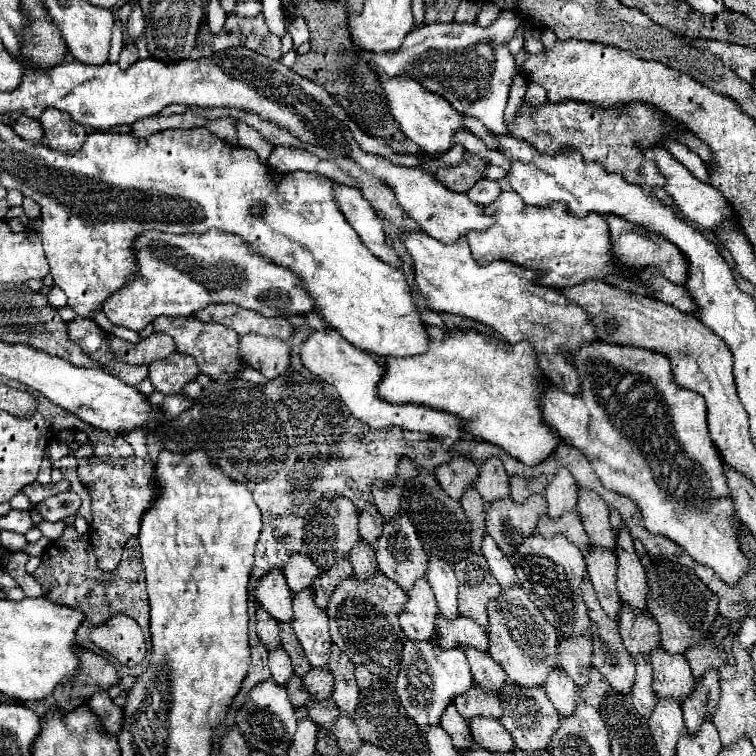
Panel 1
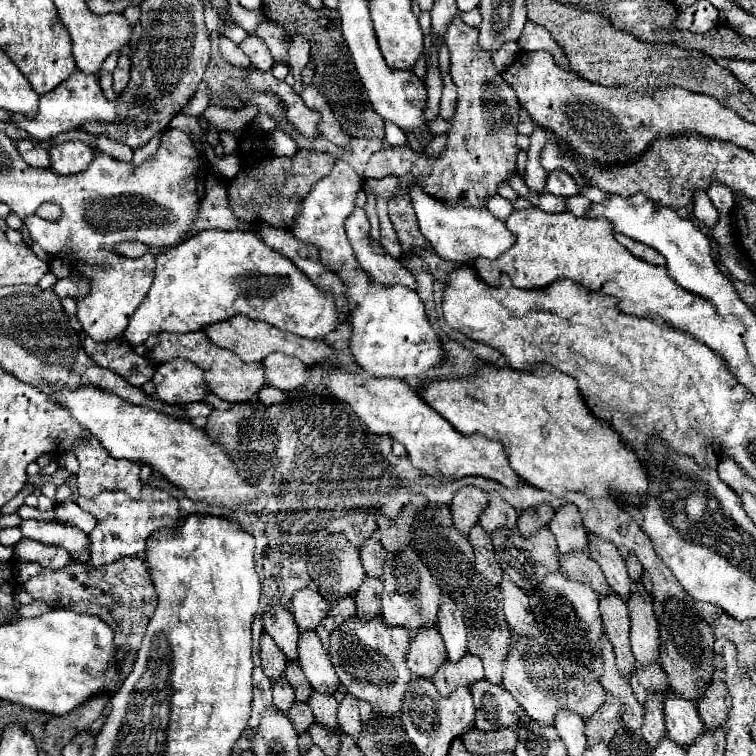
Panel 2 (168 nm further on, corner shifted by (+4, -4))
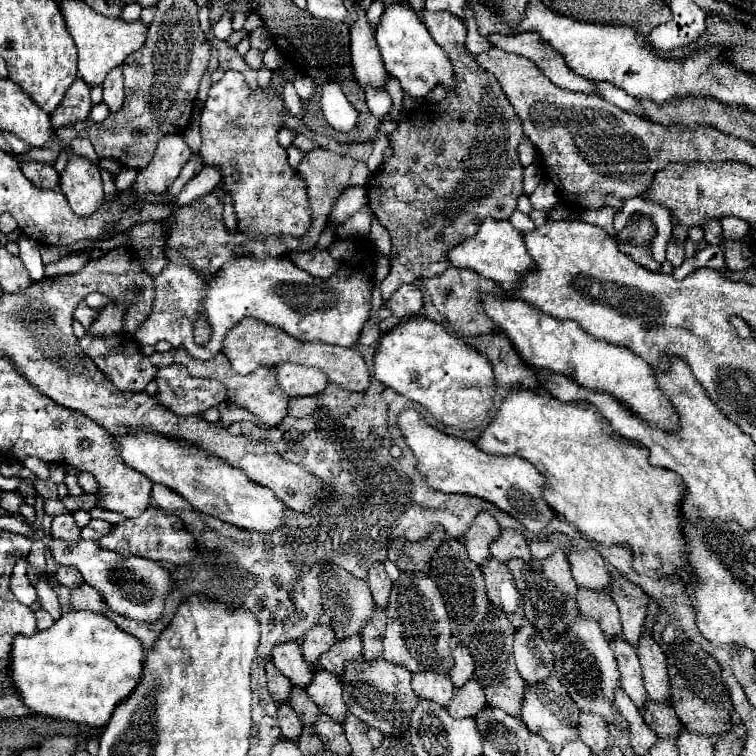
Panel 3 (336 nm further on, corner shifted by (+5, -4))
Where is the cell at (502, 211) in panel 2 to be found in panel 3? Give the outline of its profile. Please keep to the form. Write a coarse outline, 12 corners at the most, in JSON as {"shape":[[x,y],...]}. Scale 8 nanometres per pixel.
{"shape":[[520,210],[510,218],[512,226],[520,232],[532,232],[536,228]]}

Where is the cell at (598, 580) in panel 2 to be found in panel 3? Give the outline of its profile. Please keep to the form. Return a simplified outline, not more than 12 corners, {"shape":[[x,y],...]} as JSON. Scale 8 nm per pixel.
{"shape":[[580,588],[580,612],[596,620],[608,640],[622,636],[620,614],[610,596]]}

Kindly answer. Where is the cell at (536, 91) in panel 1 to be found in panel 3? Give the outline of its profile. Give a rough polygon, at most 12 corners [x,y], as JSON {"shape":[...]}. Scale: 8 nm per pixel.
{"shape":[[540,182],[530,194],[534,210],[550,210],[558,202],[552,182]]}

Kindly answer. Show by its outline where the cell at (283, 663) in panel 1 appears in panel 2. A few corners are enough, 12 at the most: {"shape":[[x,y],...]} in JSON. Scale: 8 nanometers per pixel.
{"shape":[[273,682],[273,704],[287,714],[295,700],[289,682]]}

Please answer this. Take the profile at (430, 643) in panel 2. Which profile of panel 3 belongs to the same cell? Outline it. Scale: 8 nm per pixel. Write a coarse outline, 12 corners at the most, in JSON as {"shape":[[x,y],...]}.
{"shape":[[416,672],[416,696],[448,708],[454,686],[448,676]]}

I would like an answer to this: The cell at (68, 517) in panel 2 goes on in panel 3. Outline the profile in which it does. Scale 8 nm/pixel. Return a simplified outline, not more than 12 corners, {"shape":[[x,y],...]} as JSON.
{"shape":[[90,520],[82,528],[84,540],[100,540],[112,532],[106,520]]}

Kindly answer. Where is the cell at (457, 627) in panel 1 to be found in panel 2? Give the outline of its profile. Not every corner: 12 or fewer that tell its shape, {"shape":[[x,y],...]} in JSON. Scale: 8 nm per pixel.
{"shape":[[465,652],[441,662],[433,676],[447,696],[457,684],[483,678],[481,658]]}

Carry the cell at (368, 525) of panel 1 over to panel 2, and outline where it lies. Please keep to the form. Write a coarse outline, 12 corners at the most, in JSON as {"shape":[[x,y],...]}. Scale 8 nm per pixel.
{"shape":[[375,538],[359,548],[365,572],[381,578],[387,550]]}

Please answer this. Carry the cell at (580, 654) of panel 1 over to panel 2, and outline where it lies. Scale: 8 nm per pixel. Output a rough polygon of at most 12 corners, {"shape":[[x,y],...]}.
{"shape":[[567,678],[567,708],[591,716],[605,702],[603,686]]}

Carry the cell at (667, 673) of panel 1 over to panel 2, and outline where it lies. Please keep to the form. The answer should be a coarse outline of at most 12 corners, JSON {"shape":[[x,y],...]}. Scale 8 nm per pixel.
{"shape":[[663,696],[667,736],[687,748],[703,728],[695,704]]}

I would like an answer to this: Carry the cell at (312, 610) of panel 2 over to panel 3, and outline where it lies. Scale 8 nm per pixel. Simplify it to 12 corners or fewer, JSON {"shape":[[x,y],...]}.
{"shape":[[314,626],[302,644],[304,660],[318,664],[336,638],[330,626]]}

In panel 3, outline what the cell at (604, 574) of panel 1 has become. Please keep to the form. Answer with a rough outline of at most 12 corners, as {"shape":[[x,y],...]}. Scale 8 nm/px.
{"shape":[[622,638],[610,642],[622,690],[640,712],[646,706],[636,650]]}

